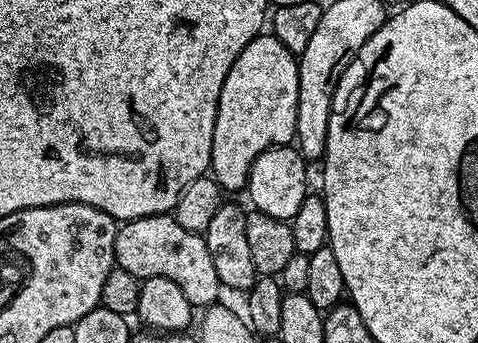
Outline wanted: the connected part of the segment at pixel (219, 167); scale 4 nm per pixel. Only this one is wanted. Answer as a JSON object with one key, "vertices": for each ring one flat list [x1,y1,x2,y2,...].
{"vertices":[[258,35,243,47,243,51,231,63,227,71,227,79,223,79,223,87,217,104,215,115,215,135,211,147,211,176,222,190,244,190,249,183,249,172,263,151,273,149,277,145,288,145,297,135,297,92,299,91,298,58,279,39,272,35]]}

